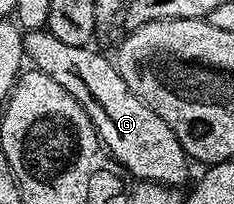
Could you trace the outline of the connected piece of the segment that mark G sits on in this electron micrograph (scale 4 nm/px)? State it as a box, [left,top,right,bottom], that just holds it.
[23,30,190,186]

